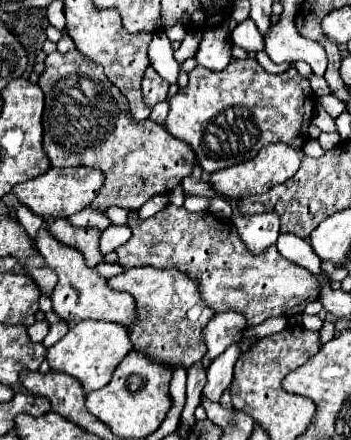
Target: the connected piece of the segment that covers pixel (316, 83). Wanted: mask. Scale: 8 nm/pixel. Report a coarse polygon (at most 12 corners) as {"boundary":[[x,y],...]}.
{"boundary":[[311,74],[308,80],[316,97],[332,94],[324,77]]}

